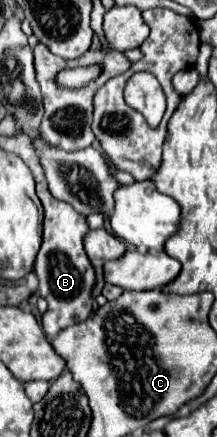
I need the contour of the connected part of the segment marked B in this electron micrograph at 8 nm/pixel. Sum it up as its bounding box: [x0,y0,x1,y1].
[28,164,94,338]

